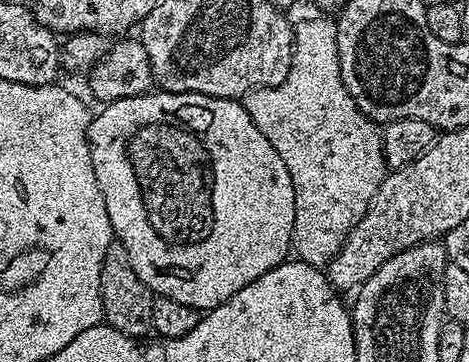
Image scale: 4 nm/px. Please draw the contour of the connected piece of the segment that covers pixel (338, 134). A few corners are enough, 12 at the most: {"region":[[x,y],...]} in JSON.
{"region":[[336,21],[242,98],[294,183],[291,252],[327,266],[389,167]]}

